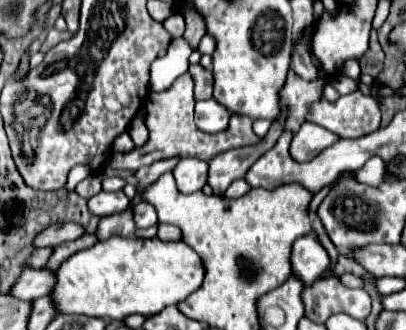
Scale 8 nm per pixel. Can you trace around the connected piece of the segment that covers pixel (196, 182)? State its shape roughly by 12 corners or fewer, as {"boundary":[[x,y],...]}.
{"boundary":[[181,158],[173,170],[177,188],[193,194],[207,184],[207,162]]}

